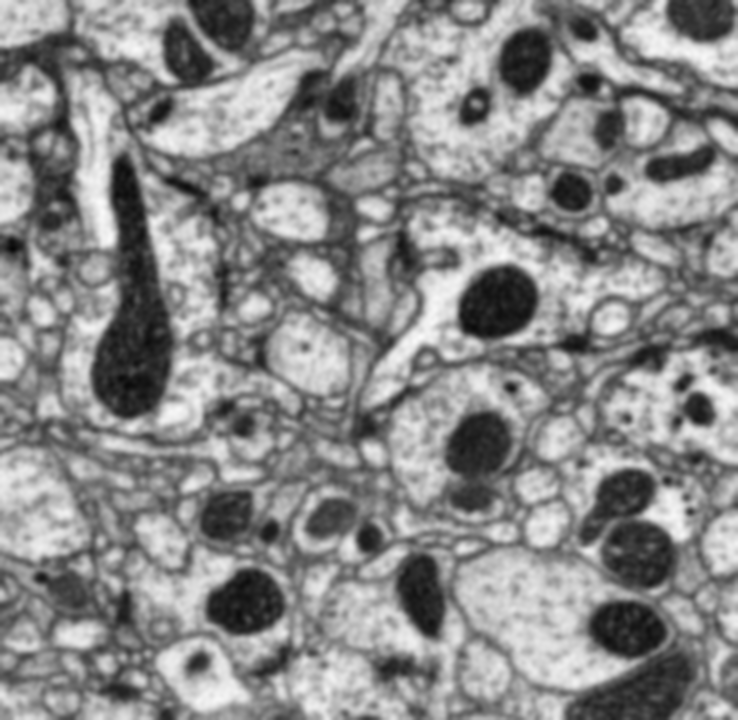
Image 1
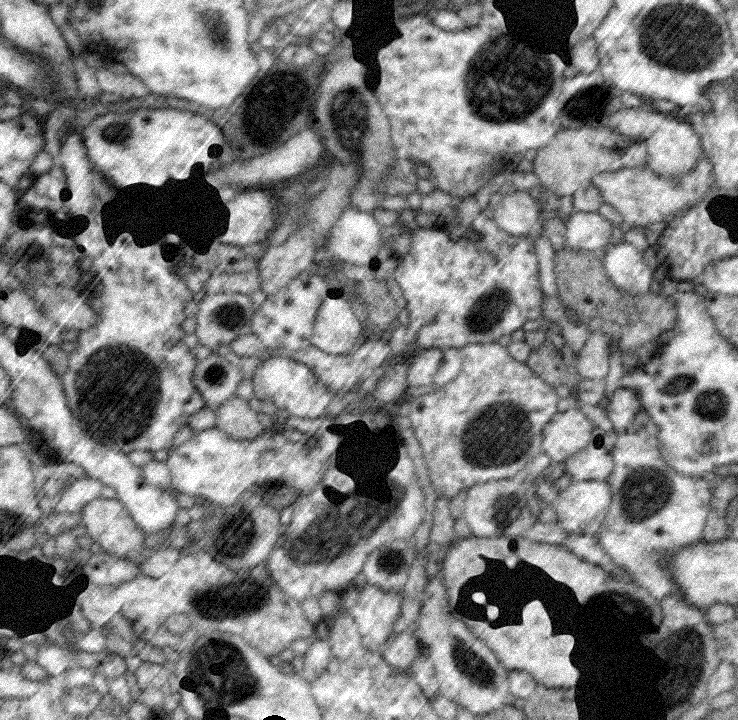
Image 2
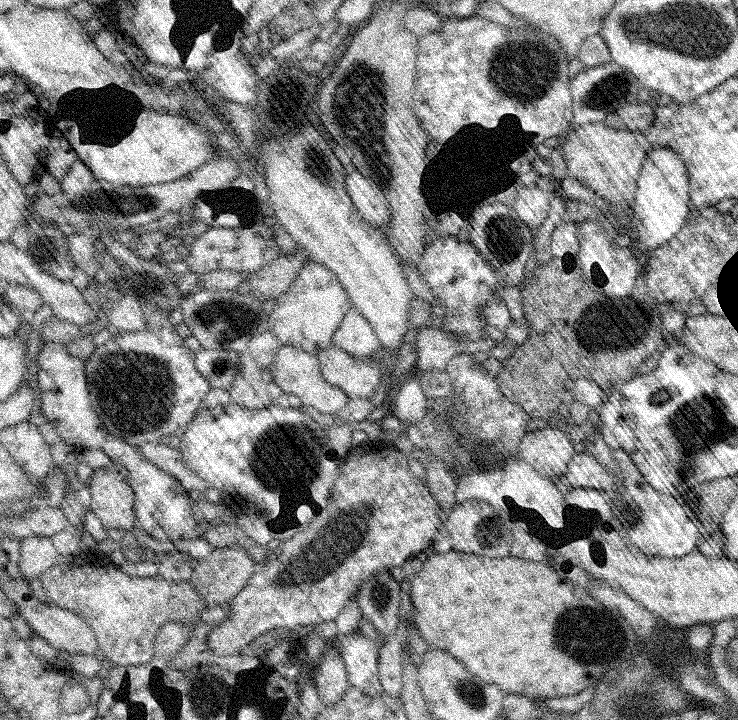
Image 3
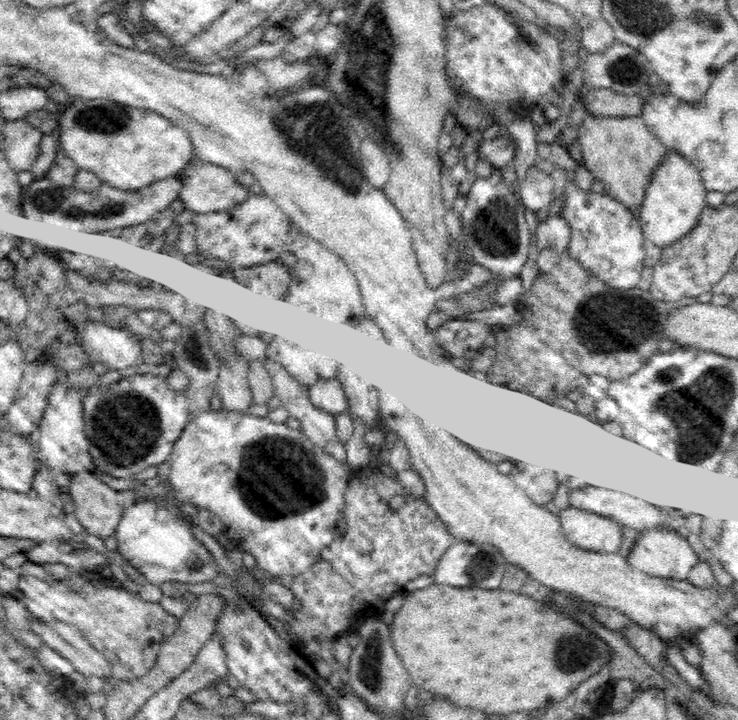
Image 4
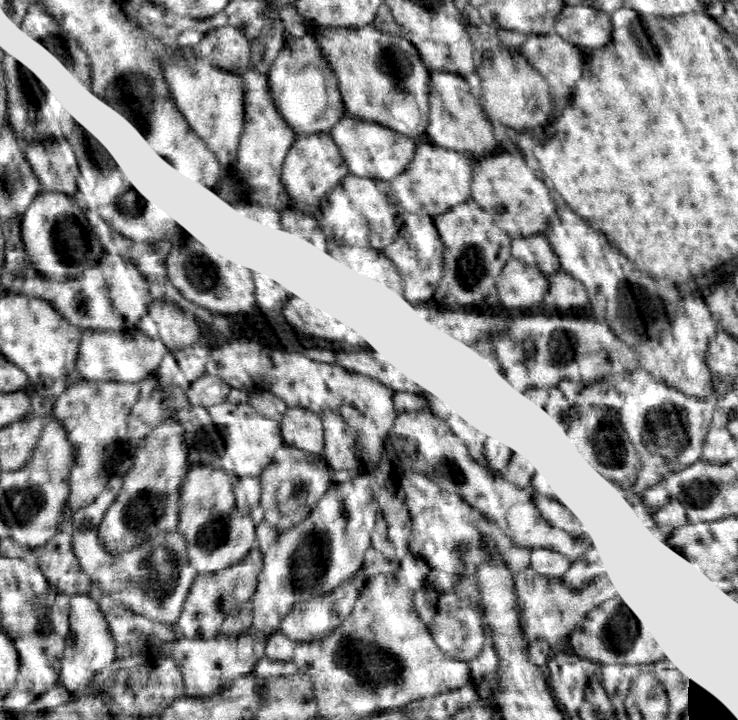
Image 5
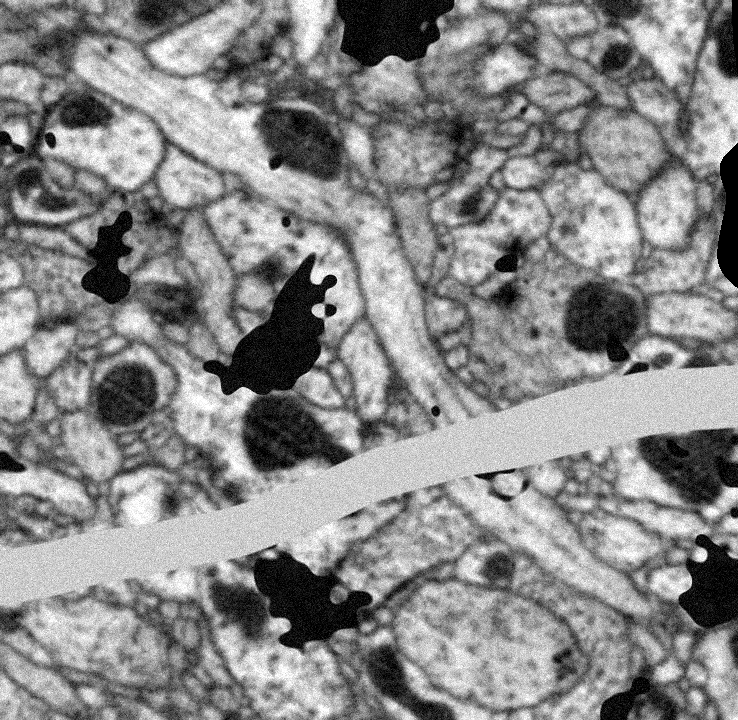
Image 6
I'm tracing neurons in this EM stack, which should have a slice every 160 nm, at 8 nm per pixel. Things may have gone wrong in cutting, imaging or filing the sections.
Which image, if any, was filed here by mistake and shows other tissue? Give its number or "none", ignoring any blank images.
5

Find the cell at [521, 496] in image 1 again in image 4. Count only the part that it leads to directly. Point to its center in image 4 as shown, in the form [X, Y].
[633, 512]

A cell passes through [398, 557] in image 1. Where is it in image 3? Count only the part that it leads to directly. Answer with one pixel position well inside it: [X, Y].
[360, 654]

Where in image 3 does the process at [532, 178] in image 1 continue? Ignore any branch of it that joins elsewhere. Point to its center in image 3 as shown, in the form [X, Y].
[532, 206]

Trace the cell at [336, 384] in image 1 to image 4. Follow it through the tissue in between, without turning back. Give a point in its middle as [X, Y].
[321, 428]

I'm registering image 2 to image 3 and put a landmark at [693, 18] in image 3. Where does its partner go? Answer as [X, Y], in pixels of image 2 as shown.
[678, 31]

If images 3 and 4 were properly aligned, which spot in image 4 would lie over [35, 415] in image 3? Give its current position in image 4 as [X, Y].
[26, 444]

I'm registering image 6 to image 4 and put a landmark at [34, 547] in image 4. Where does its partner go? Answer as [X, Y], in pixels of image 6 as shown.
[35, 506]

